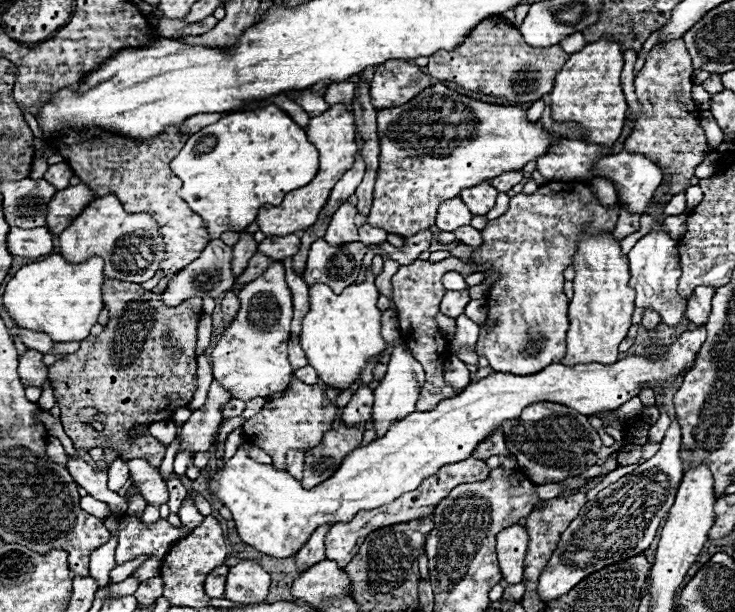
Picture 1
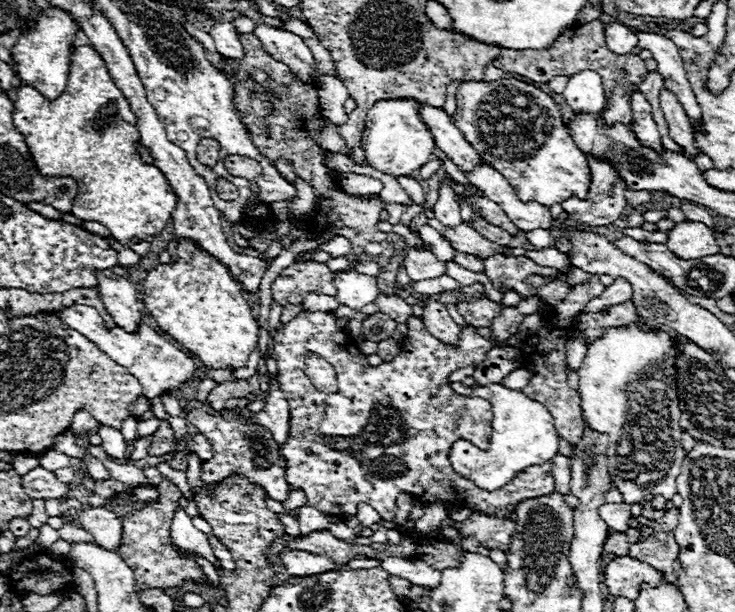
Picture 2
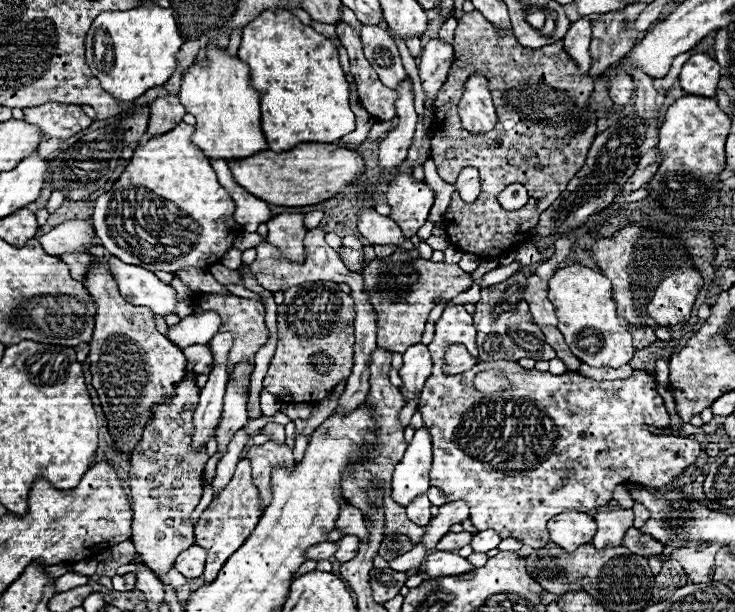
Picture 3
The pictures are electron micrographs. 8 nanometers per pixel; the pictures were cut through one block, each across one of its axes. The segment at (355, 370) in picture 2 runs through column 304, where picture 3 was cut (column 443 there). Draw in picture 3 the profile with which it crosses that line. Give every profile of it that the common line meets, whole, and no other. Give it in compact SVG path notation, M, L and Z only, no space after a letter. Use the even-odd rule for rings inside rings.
M448 306L440 320L436 320L434 340L428 344L434 370L420 394L418 408L432 438L430 484L442 490L448 504L458 500L466 502L470 506L470 520L480 532L494 530L502 540L516 538L532 548L544 548L544 544L548 544L546 522L552 514L568 508L590 512L606 506L618 484L642 484L652 490L662 490L678 480L702 452L702 446L696 440L650 432L650 428L668 426L670 416L656 390L656 376L646 370L634 370L632 376L624 380L596 382L580 372L552 376L550 372L524 370L518 362L478 360L472 370L446 376L442 374L442 360L446 348L452 344L464 344L468 352L478 358L476 328L472 316L462 306ZM486 370L500 370L510 380L510 386L496 394L478 392L474 388L474 378L478 372Z

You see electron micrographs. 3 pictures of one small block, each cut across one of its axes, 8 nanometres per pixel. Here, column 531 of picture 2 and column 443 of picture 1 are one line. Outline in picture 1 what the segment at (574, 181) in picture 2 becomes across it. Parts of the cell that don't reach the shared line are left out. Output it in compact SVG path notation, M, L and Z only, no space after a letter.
M434 84L414 96L410 102L378 110L378 138L380 138L380 170L376 176L376 186L396 186L396 188L376 188L374 204L368 214L368 224L380 226L386 232L396 232L400 236L414 236L434 224L438 206L458 196L464 188L478 184L480 180L492 180L504 172L522 170L528 162L544 156L550 144L564 140L564 136L546 130L540 122L530 122L522 106L504 106L474 100L456 90Z

